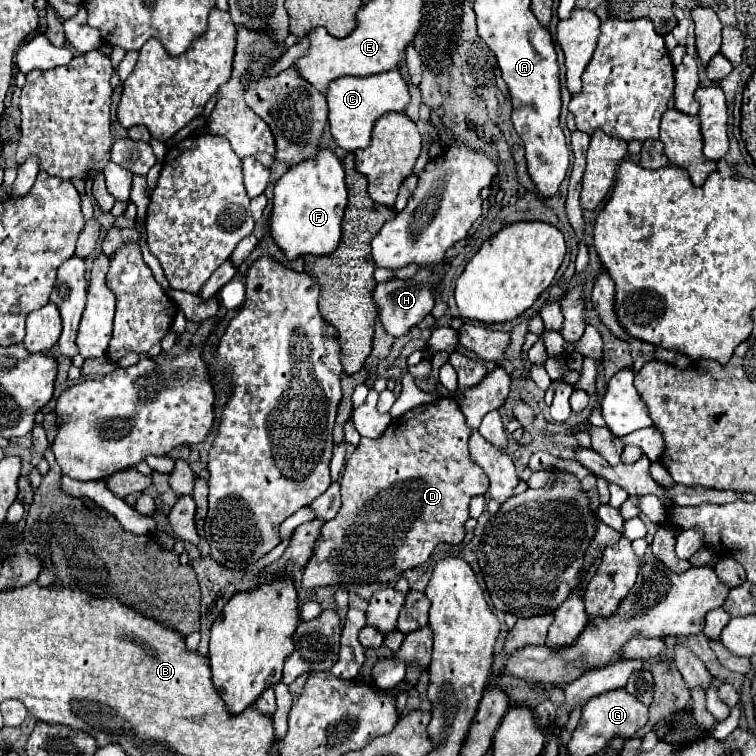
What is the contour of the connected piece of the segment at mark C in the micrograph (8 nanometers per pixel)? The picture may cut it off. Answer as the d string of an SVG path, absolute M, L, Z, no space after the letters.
M388 70L366 78L342 76L328 86L326 100L328 100L328 122L336 144L348 152L354 152L358 148L368 148L372 128L380 116L388 112L406 112L410 104L410 88L402 78L400 70Z

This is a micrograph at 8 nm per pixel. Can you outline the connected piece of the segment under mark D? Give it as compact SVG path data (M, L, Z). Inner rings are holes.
M438 398L432 404L418 406L392 420L386 432L376 438L362 438L342 472L342 508L334 520L324 522L316 538L312 558L302 576L302 588L320 586L354 586L354 584L388 584L402 576L404 570L416 568L428 560L436 544L460 544L464 524L470 518L468 504L476 494L486 494L488 478L476 466L468 452L470 428L454 398Z

